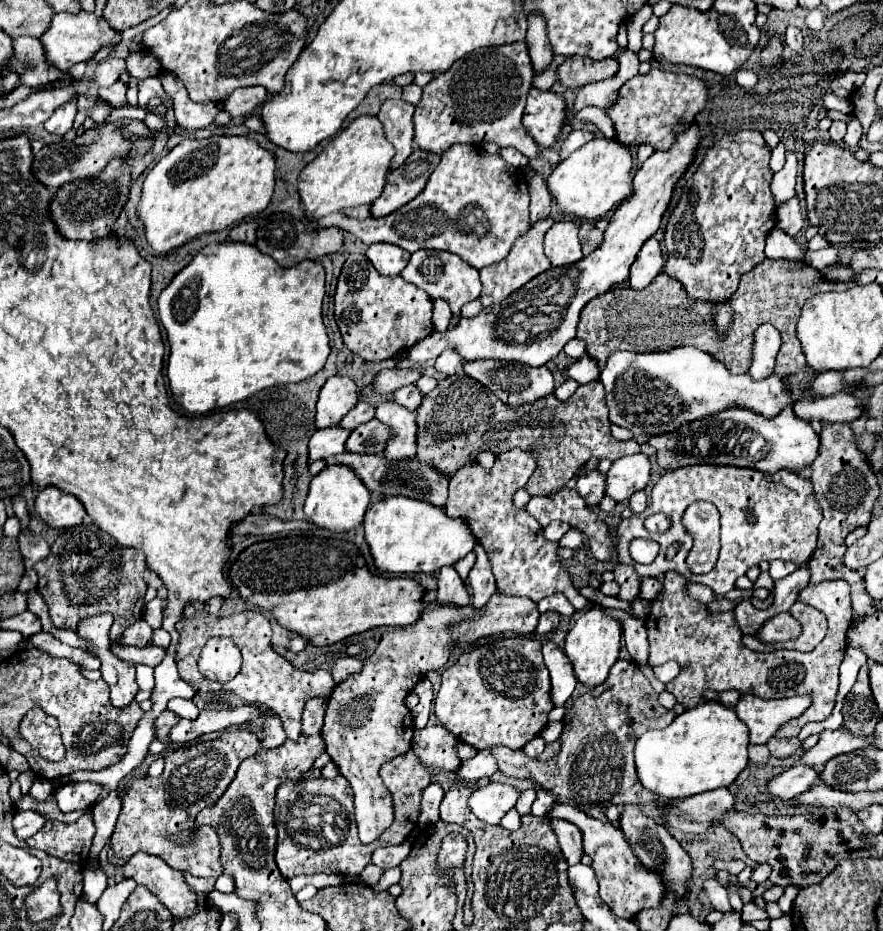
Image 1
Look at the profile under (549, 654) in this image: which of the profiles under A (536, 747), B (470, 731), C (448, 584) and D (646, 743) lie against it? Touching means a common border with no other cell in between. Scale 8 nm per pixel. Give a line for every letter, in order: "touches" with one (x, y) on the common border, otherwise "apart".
A: apart
B: touches (549, 675)
C: apart
D: apart

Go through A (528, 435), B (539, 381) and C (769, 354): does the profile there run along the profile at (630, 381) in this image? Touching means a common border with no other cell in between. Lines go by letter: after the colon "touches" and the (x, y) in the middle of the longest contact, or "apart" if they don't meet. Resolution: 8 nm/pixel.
A: touches (605, 400)
B: apart
C: touches (759, 379)

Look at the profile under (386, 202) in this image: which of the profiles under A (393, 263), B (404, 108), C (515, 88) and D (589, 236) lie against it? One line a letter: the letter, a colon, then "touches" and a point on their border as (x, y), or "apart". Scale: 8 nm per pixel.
A: apart
B: touches (404, 160)
C: touches (428, 149)
D: apart

